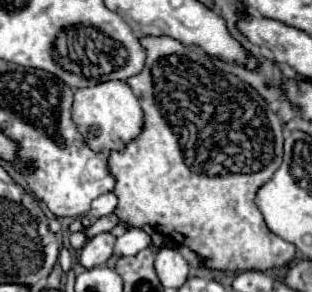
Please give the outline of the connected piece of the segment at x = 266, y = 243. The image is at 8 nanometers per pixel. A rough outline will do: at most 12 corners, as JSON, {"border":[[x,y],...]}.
{"border":[[172,37],[128,79],[116,217],[206,269],[286,267],[256,191],[280,117]]}

